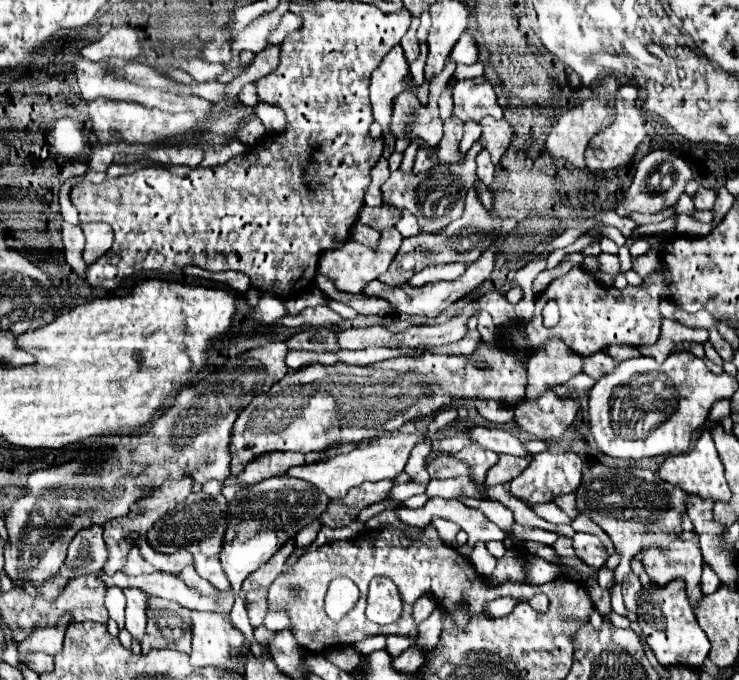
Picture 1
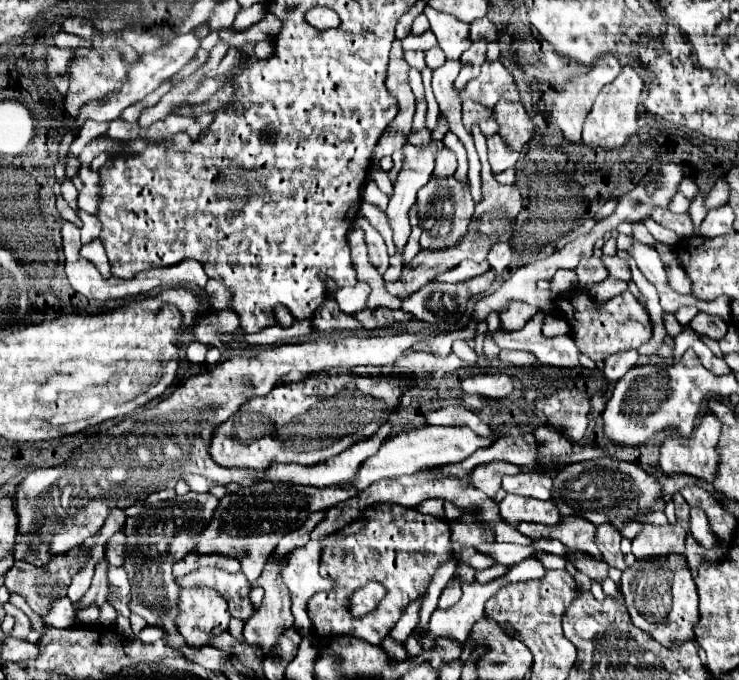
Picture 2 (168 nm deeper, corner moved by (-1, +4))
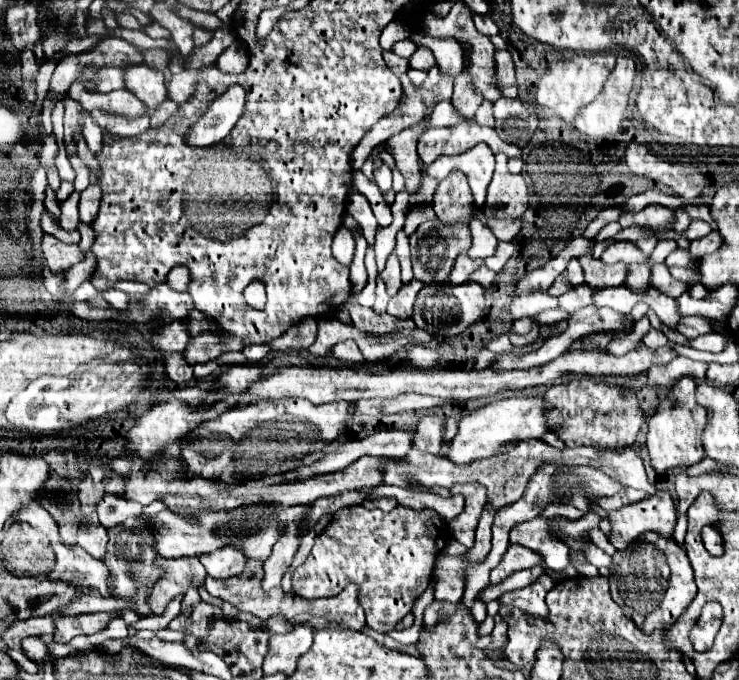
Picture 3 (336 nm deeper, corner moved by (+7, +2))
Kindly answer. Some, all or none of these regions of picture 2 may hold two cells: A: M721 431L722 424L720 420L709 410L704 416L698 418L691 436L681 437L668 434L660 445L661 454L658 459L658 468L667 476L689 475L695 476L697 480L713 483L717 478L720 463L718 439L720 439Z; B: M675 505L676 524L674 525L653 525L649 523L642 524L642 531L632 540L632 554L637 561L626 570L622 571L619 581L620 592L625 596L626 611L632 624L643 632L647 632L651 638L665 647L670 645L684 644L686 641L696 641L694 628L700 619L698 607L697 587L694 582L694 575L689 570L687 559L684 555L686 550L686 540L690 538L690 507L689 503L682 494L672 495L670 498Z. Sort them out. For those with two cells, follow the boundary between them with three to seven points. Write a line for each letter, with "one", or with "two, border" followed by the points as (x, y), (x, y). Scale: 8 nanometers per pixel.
A: one
B: two, border (683, 555), (679, 552), (669, 552), (663, 555), (646, 556), (637, 559)

